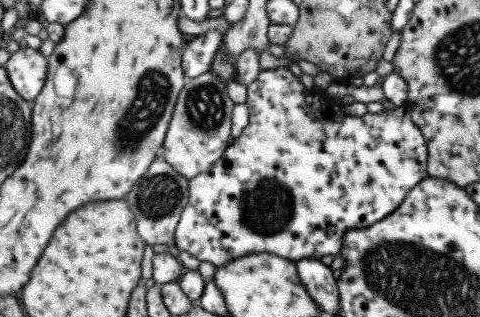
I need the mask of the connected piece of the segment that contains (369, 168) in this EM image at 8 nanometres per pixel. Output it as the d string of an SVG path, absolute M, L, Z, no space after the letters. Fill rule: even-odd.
M276 67L273 69L261 70L257 77L250 81L246 86L246 100L249 114L247 125L242 132L234 138L231 146L227 148L222 159L215 162L215 166L208 172L203 172L194 178L191 178L191 196L187 207L181 216L179 227L176 230L174 246L179 251L186 251L193 257L196 257L201 263L211 263L217 267L226 266L226 264L252 253L269 253L277 256L286 256L288 260L299 262L306 258L320 259L326 255L338 256L342 236L350 230L359 230L375 224L378 220L389 216L394 209L402 202L406 193L416 186L424 177L427 176L427 148L419 128L413 124L409 114L403 106L395 109L384 109L380 113L362 114L360 118L350 118L342 120L340 114L328 112L330 116L324 116L322 110L310 110L308 94L304 86L299 81L299 77L294 76L288 67Z

